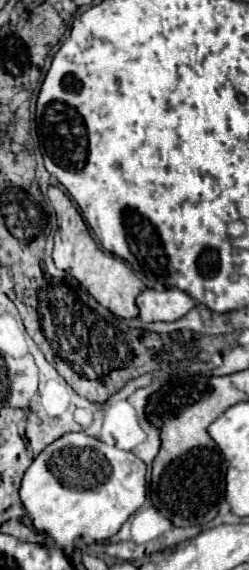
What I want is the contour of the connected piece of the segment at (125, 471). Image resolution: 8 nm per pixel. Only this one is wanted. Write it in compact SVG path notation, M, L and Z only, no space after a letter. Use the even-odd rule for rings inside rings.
M73 432L57 438L33 460L23 476L19 496L33 518L35 528L45 532L55 546L65 550L65 554L71 554L77 538L95 532L95 540L107 540L119 532L123 522L137 508L143 506L147 500L147 466L133 452ZM57 474L67 478L67 486Z

